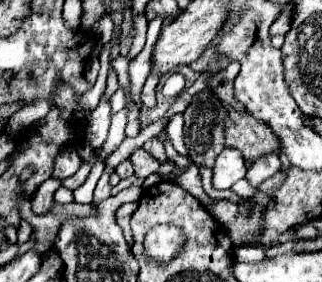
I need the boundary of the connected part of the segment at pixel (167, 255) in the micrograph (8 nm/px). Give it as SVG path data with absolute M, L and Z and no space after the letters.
M154 226L148 234L146 234L146 254L156 260L156 262L168 262L170 258L174 258L174 252L178 252L178 248L182 246L184 238L182 238L182 230L178 230L176 226Z

